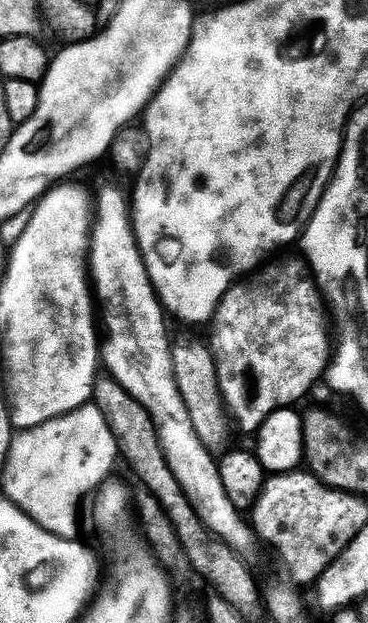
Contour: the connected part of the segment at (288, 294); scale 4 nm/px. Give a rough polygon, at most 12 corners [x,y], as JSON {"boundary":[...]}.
{"boundary":[[300,256],[211,322],[224,407],[250,435],[326,376],[331,325]]}

